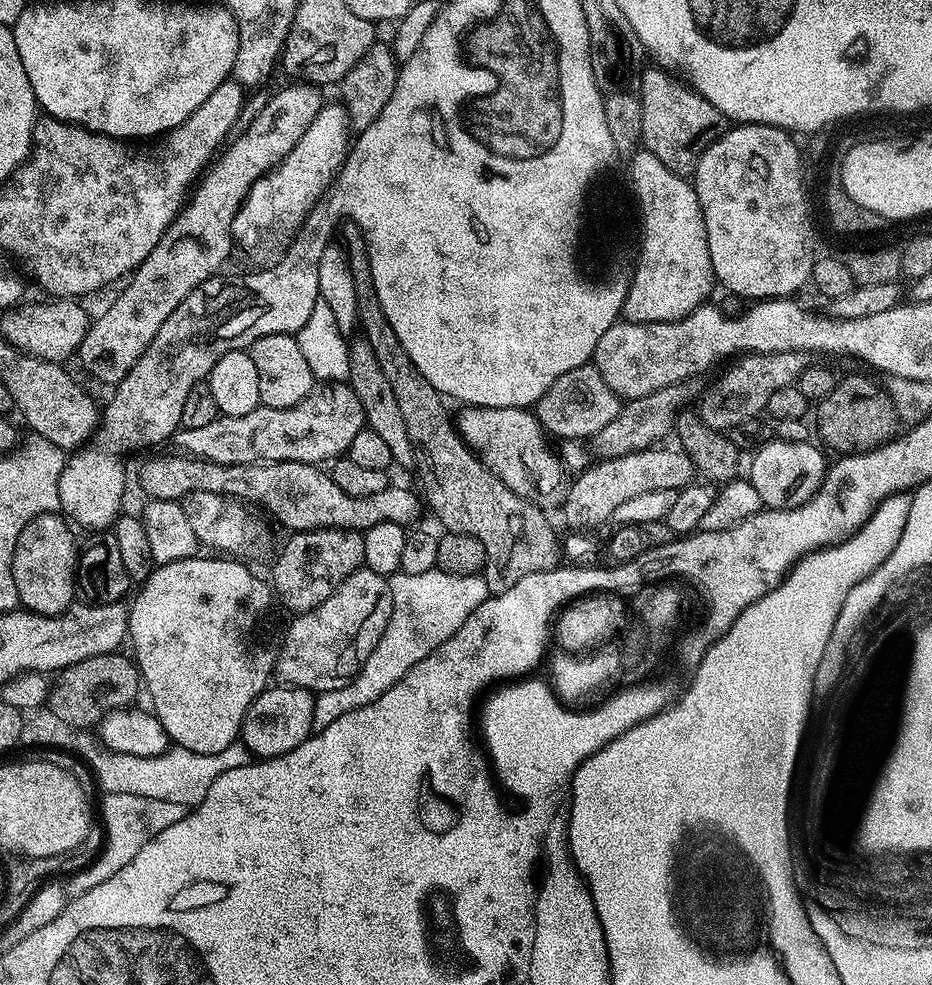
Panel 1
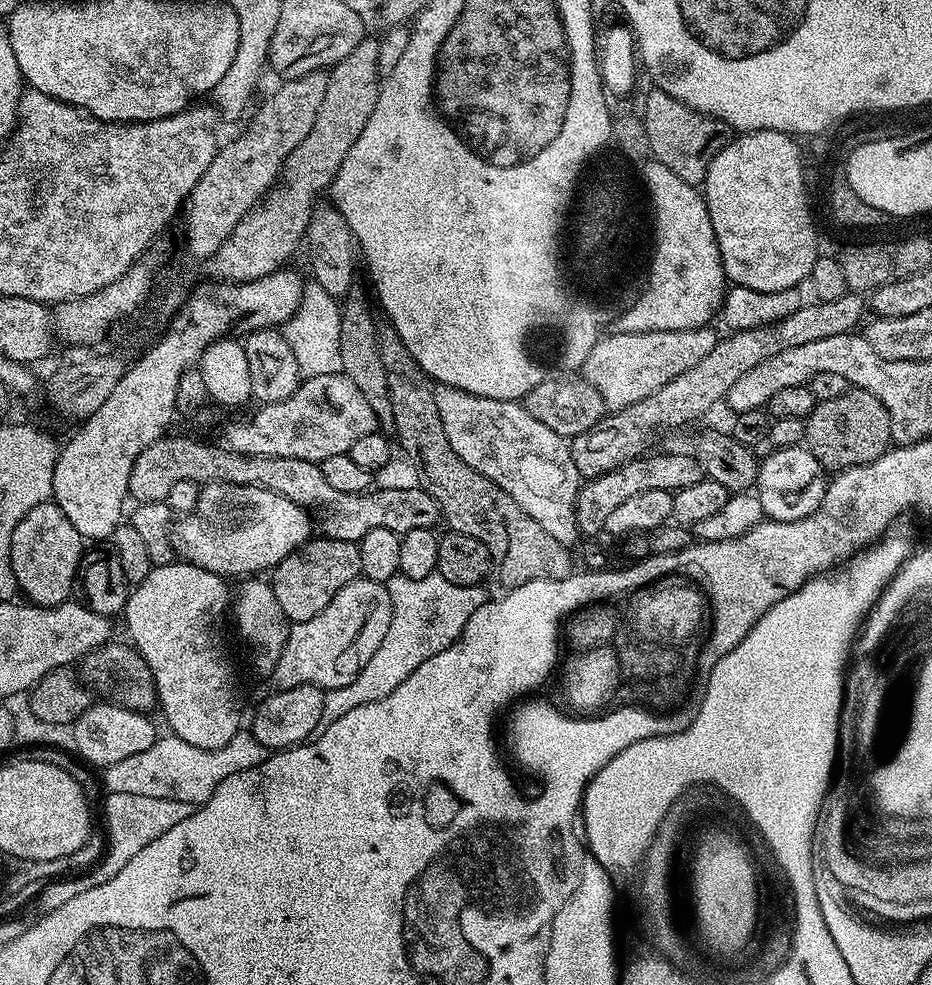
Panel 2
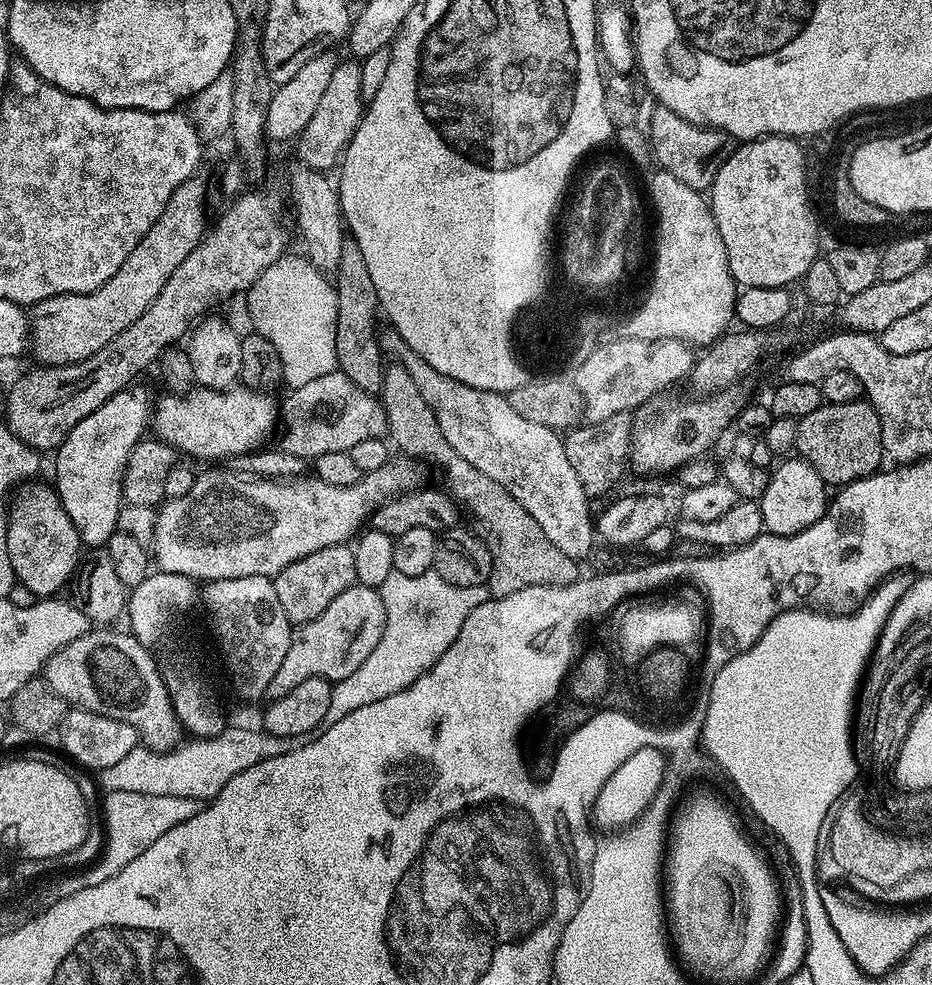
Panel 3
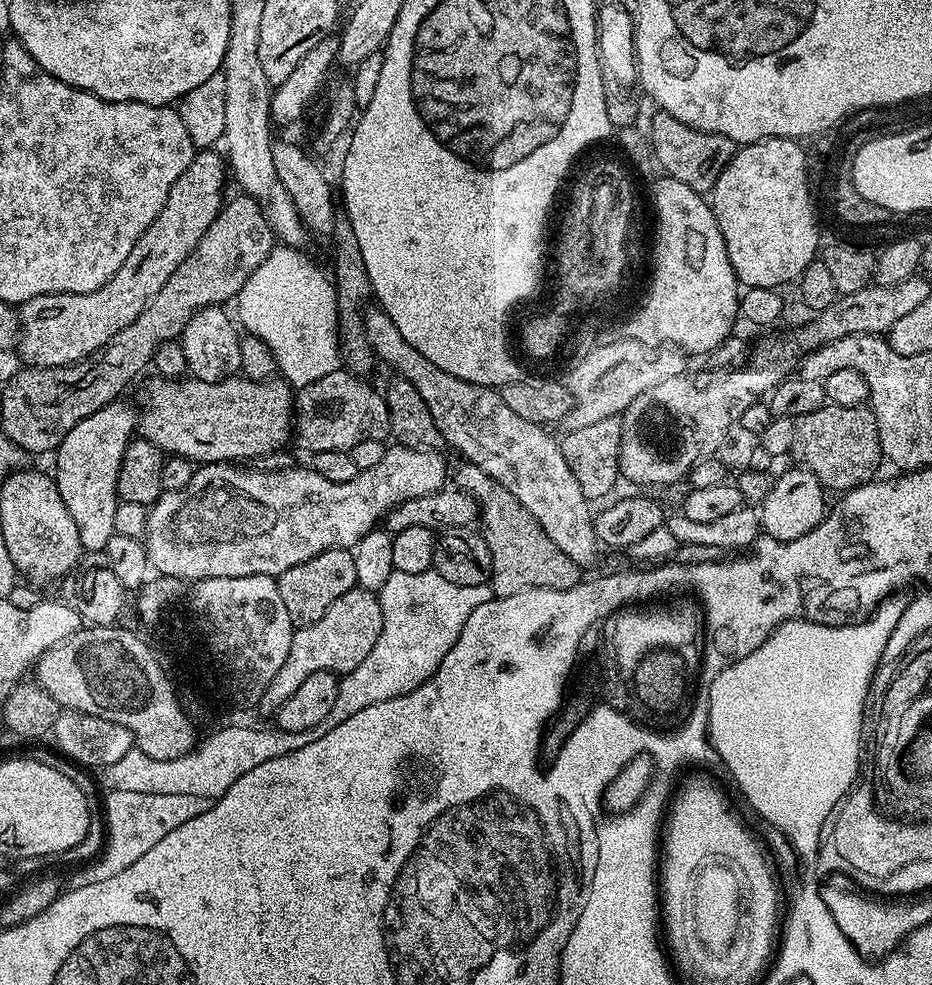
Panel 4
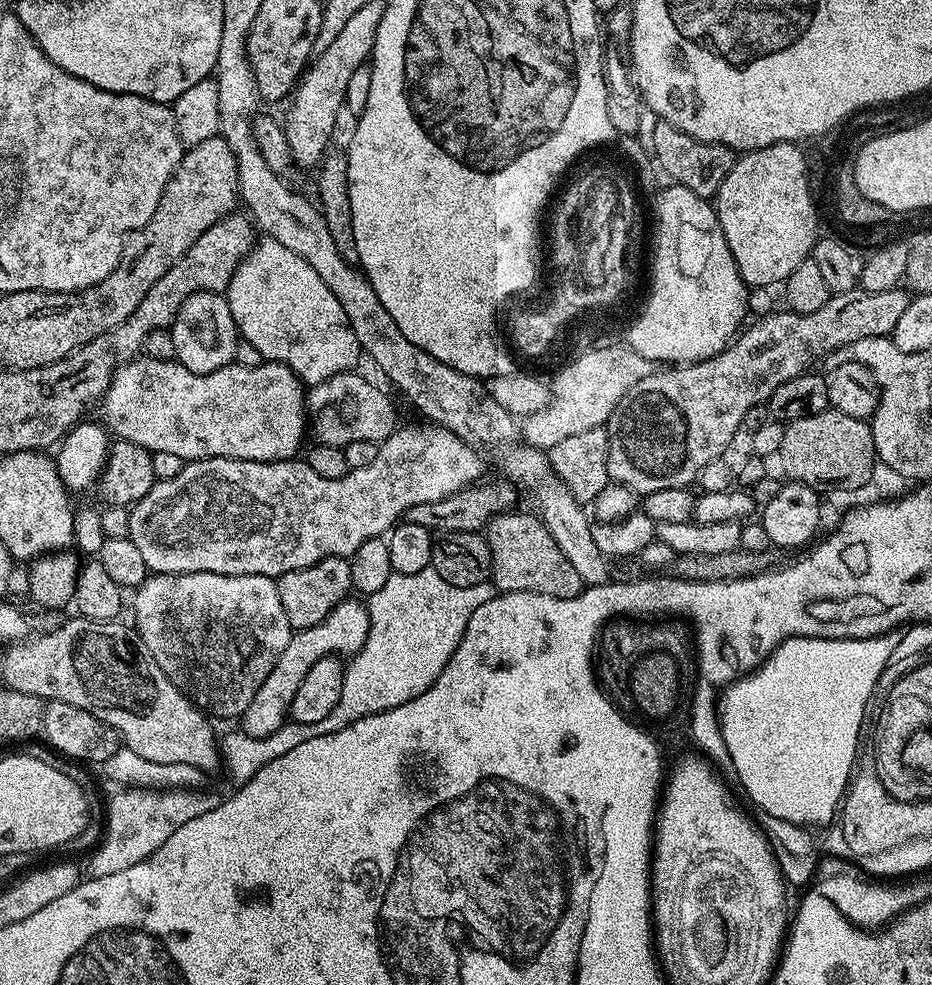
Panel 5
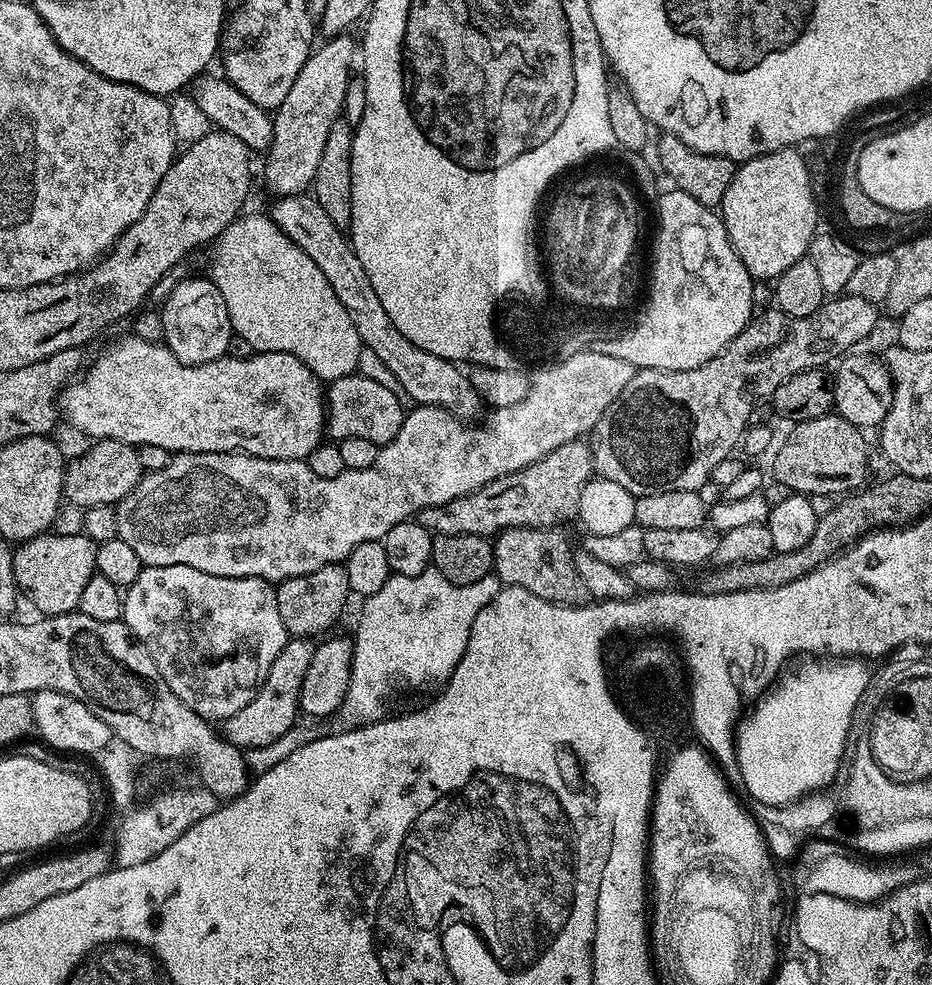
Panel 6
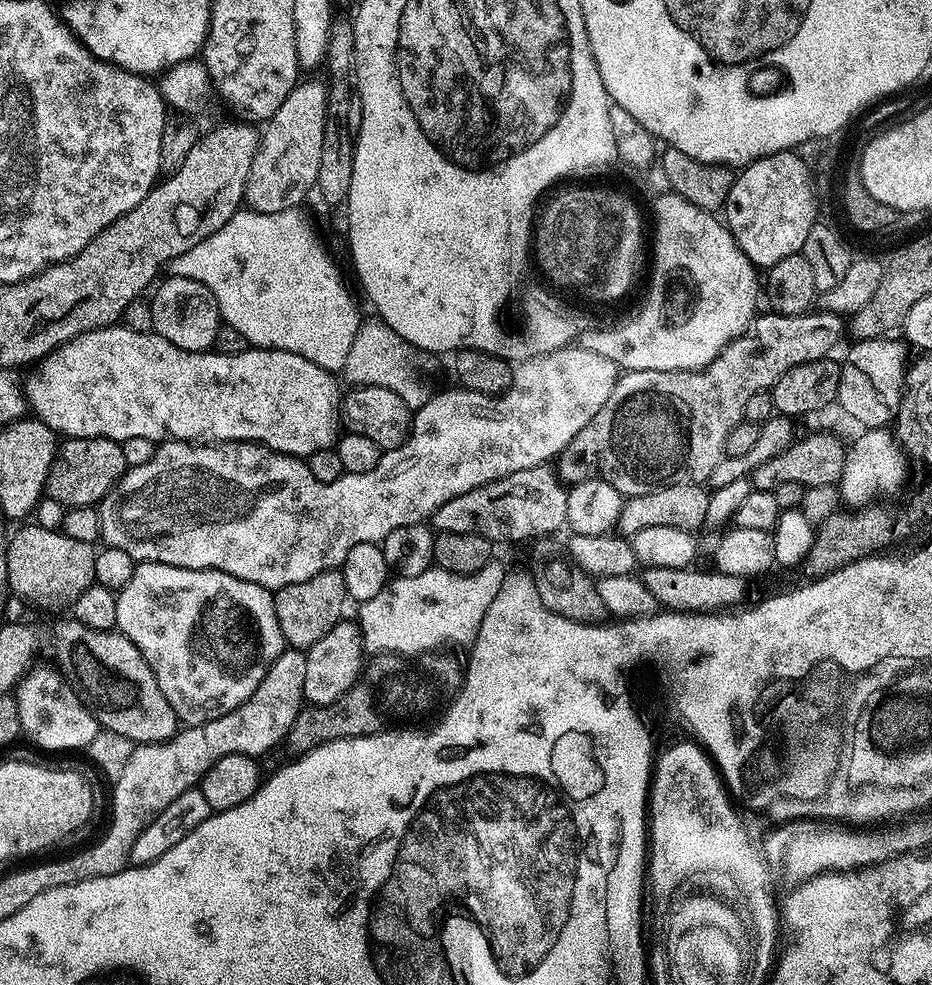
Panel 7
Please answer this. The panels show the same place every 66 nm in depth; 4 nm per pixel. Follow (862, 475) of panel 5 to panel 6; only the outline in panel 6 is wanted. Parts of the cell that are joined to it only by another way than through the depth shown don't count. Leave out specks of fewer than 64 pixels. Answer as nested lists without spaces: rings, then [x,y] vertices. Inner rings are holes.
[[[829,414],[823,416],[822,418],[810,418],[809,420],[799,421],[795,426],[789,427],[792,428],[788,432],[788,437],[785,438],[784,441],[779,444],[775,449],[776,457],[772,460],[772,472],[770,468],[770,476],[773,481],[777,484],[781,484],[782,486],[786,486],[788,488],[789,493],[792,494],[803,494],[809,498],[817,498],[816,496],[832,496],[835,497],[837,494],[848,494],[853,490],[859,490],[865,487],[866,481],[864,480],[868,476],[868,444],[864,441],[865,433],[861,431],[861,429],[857,428],[855,424],[851,424],[850,422],[846,422],[846,418],[842,418],[841,416],[837,416],[835,414]]]

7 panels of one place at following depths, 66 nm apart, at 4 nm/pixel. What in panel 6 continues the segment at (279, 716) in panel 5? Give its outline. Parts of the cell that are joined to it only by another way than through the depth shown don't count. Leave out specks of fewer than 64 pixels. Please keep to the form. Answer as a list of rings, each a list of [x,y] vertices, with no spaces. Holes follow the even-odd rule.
[[[289,639],[288,644],[282,646],[282,654],[274,658],[274,666],[270,666],[270,674],[266,674],[264,683],[254,694],[254,698],[250,698],[250,702],[246,702],[246,706],[242,706],[238,714],[223,721],[224,739],[241,750],[247,750],[266,746],[266,742],[275,742],[282,738],[282,734],[286,734],[286,730],[295,728],[301,715],[302,678],[306,678],[306,670],[310,667],[310,658],[314,658],[315,649],[316,644],[311,639]]]

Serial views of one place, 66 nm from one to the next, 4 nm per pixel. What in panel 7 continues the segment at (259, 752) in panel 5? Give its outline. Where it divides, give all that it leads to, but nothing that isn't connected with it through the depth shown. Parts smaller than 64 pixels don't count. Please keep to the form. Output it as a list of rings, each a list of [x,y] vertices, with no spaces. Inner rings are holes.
[[[493,558],[489,560],[486,566],[482,566],[482,570],[478,570],[474,574],[469,576],[459,576],[453,572],[447,572],[438,567],[430,567],[422,574],[414,574],[413,576],[396,576],[395,578],[389,579],[386,586],[382,586],[382,590],[378,590],[378,594],[374,594],[374,598],[363,601],[359,605],[360,617],[358,617],[358,623],[360,626],[360,633],[364,639],[365,649],[369,653],[373,654],[399,654],[404,658],[416,658],[419,652],[432,652],[435,648],[444,648],[447,644],[464,644],[464,646],[471,646],[476,640],[476,635],[480,629],[480,623],[482,618],[486,614],[486,610],[490,610],[490,602],[494,602],[495,596],[498,595],[498,589],[501,588],[502,582],[506,575],[506,568],[498,562],[499,559]]]

